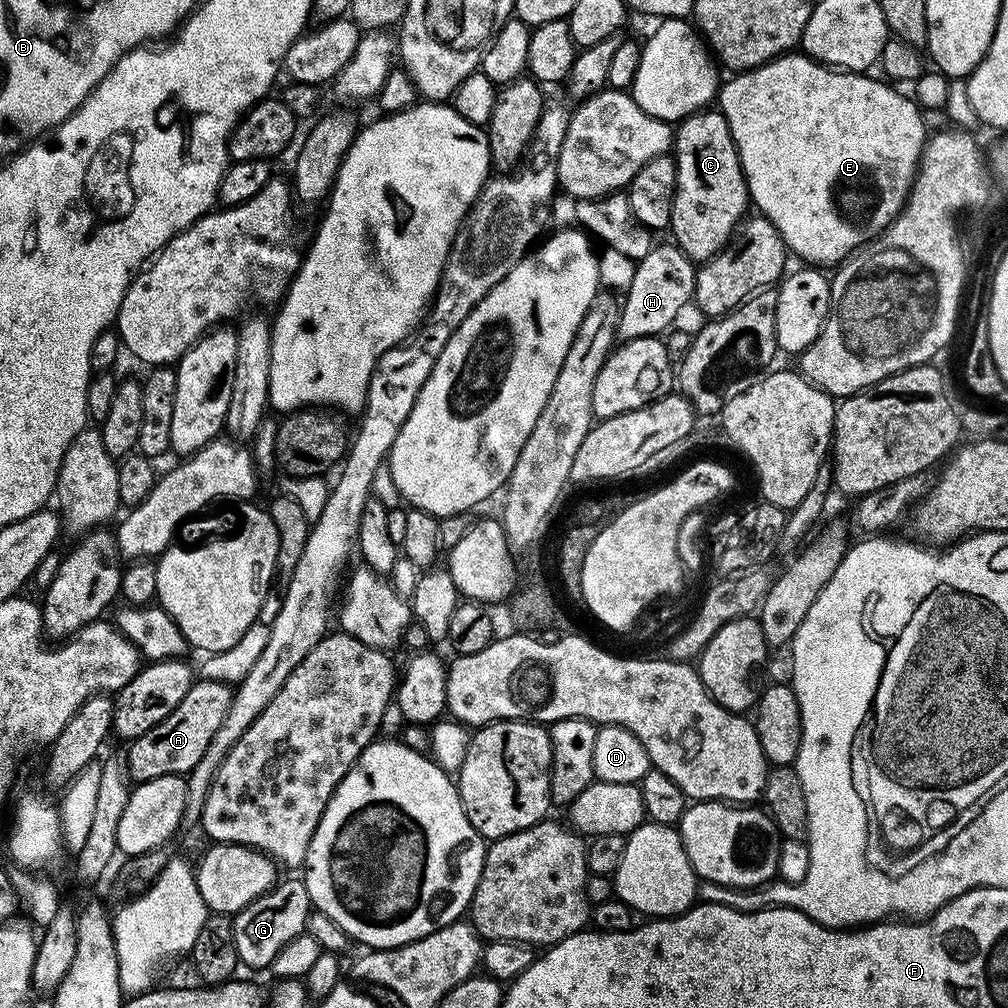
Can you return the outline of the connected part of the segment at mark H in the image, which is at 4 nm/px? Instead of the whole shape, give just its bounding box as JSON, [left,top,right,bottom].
[616,243,697,341]

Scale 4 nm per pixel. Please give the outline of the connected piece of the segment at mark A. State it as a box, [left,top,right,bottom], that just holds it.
[127,679,233,782]

